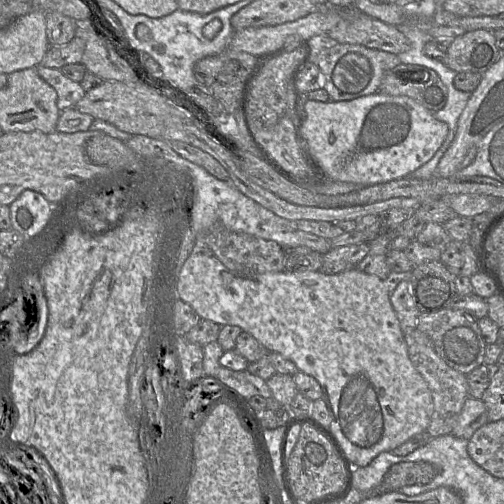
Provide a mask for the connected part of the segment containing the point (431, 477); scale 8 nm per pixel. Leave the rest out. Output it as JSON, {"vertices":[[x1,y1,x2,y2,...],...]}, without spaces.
{"vertices":[[401,462,392,465,383,477,382,482,372,492,361,492,371,494,386,494,396,492,400,488,413,485,427,485,433,482,441,473,438,465,428,462]]}

